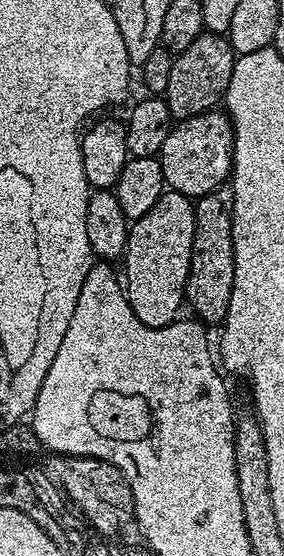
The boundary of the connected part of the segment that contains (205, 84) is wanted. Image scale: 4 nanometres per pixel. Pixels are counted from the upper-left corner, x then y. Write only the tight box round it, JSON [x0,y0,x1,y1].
[163,33,237,120]

